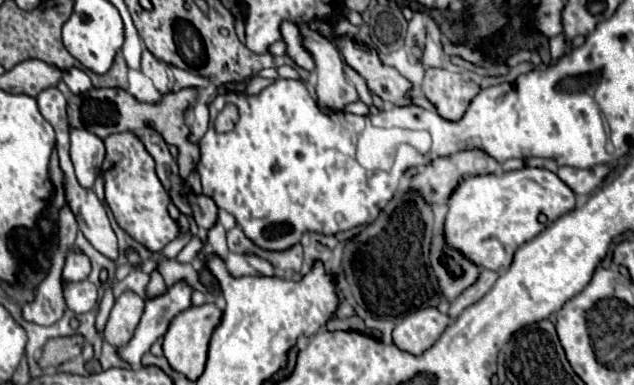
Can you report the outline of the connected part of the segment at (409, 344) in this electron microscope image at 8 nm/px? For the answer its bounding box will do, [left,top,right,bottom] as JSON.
[393,308,449,354]

